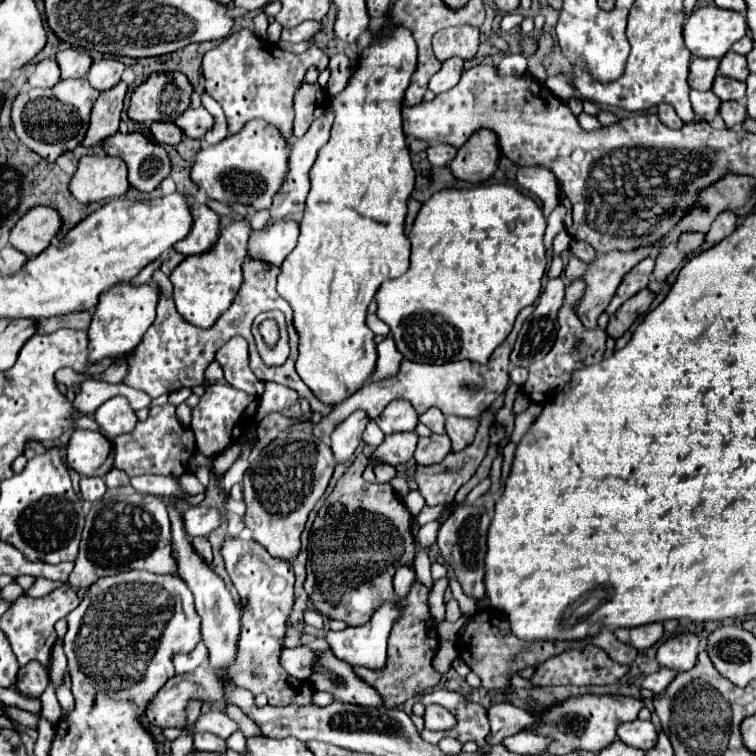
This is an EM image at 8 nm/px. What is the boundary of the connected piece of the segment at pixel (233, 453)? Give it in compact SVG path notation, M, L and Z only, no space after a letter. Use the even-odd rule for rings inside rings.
M236 442L236 444L232 444L228 450L224 450L220 456L214 458L212 470L216 470L216 472L222 476L222 474L232 466L232 462L238 458L238 454L240 454L240 444Z

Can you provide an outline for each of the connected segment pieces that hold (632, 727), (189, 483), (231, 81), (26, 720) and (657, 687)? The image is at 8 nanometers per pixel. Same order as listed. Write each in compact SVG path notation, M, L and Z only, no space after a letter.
M634 720L634 722L626 722L618 726L618 738L638 750L650 750L658 736L656 736L656 728L652 722L644 722L644 720Z
M186 472L186 474L182 474L180 476L180 484L182 484L182 488L188 492L188 494L204 494L206 492L206 486L202 486L202 484L198 484L198 480L196 480L196 476L192 476L190 472Z
M240 30L230 34L216 48L204 54L202 74L206 78L206 92L216 102L220 102L226 114L230 134L240 132L248 120L262 118L268 124L280 128L282 136L286 134L286 140L290 142L294 120L294 92L298 90L298 84L302 82L308 66L318 66L318 70L322 70L326 64L328 54L318 48L314 40L310 40L310 50L306 50L304 54L290 54L272 42L258 40L258 36L250 30Z
M8 706L8 708L6 708L6 714L8 714L10 720L18 722L18 724L24 726L24 728L32 728L32 730L36 730L36 726L38 726L38 716L36 716L36 714L30 714L30 712L26 712L26 710Z
M660 668L658 672L654 672L654 674L650 674L650 676L644 678L642 688L648 688L648 690L652 690L654 694L660 694L674 678L676 678L676 672L674 672L674 670L670 670L670 668Z

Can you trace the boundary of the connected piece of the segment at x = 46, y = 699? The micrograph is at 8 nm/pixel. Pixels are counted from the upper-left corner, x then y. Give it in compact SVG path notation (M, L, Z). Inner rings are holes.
M49 681L49 685L41 695L40 700L42 702L41 715L51 722L58 722L61 718L61 707L51 681Z

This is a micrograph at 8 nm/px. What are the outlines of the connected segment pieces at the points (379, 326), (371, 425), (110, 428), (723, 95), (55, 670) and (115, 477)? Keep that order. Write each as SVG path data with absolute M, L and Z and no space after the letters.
M370 314L370 316L366 318L366 324L374 330L374 334L382 334L382 336L386 336L386 334L390 332L390 328L388 328L376 314Z
M370 420L366 426L365 431L362 434L362 439L366 444L372 444L372 446L378 446L380 440L384 438L384 432L378 428L378 425L374 420Z
M114 396L114 398L106 400L94 412L94 420L100 424L102 432L106 432L108 438L116 438L120 434L134 430L136 422L138 422L136 412L130 408L130 404L124 396Z
M716 76L712 92L720 100L742 100L746 96L746 82L732 80L732 78L726 78L726 76Z
M58 640L52 648L52 656L50 656L50 678L54 682L54 686L62 684L64 680L64 672L66 672L66 654L62 650L62 642Z
M112 468L106 476L104 476L104 482L108 488L116 488L116 486L126 486L128 484L128 476L126 472L118 470L118 468Z

